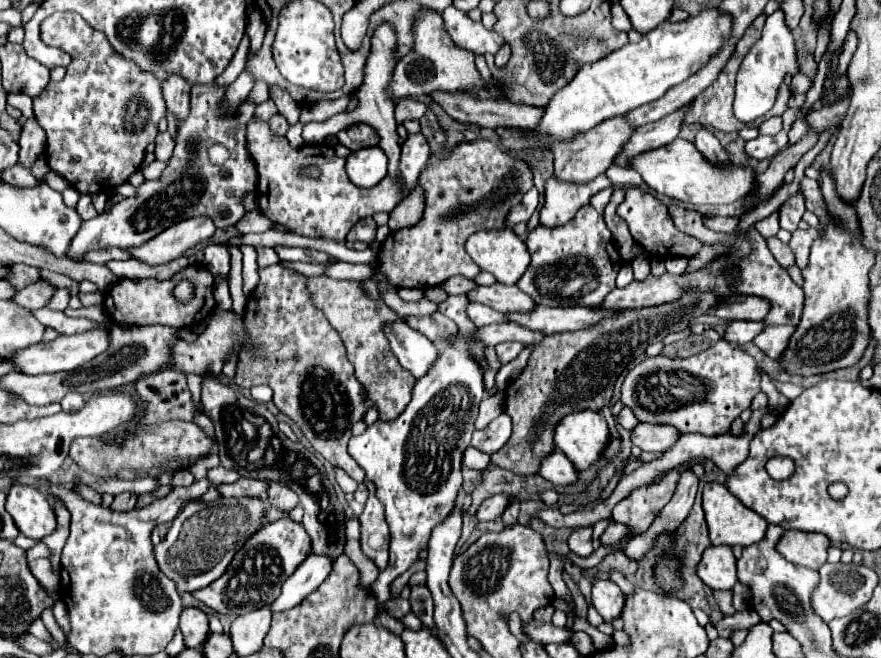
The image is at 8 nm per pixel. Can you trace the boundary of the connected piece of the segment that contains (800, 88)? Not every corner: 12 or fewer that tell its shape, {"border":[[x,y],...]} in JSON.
{"border":[[799,72],[792,78],[792,94],[806,93],[812,82]]}

